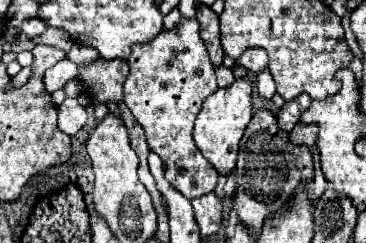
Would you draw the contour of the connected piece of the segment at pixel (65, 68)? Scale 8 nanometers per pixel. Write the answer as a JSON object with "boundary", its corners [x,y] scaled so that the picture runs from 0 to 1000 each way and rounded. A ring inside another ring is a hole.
{"boundary":[[[169,239],[137,288],[126,288],[126,305],[120,305],[120,354],[142,387],[148,370],[169,362],[197,321],[213,321],[213,272],[191,239]]]}

